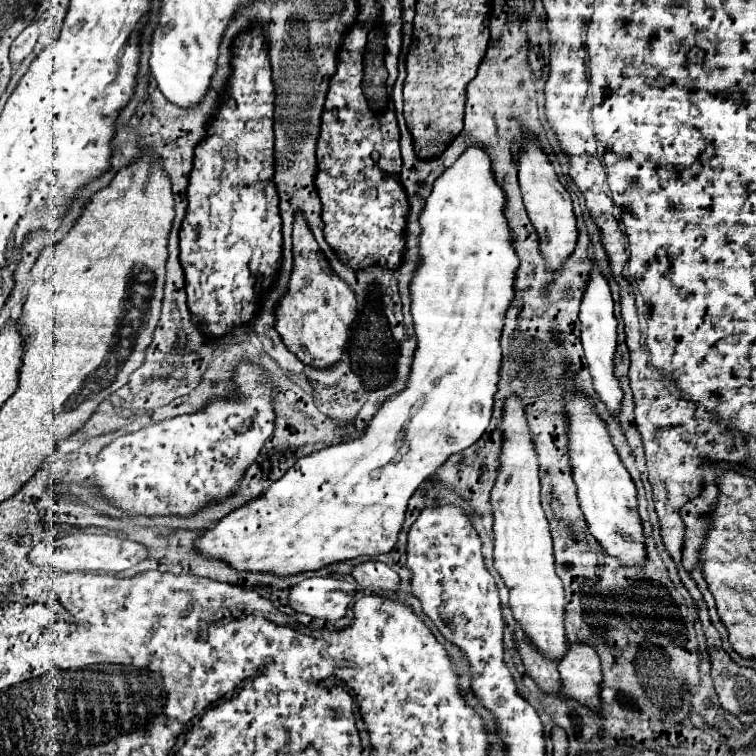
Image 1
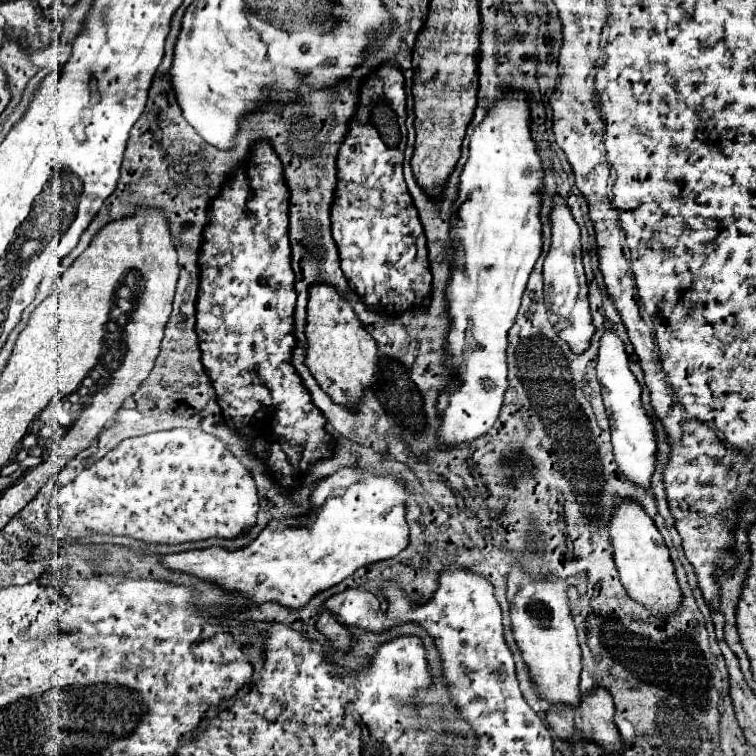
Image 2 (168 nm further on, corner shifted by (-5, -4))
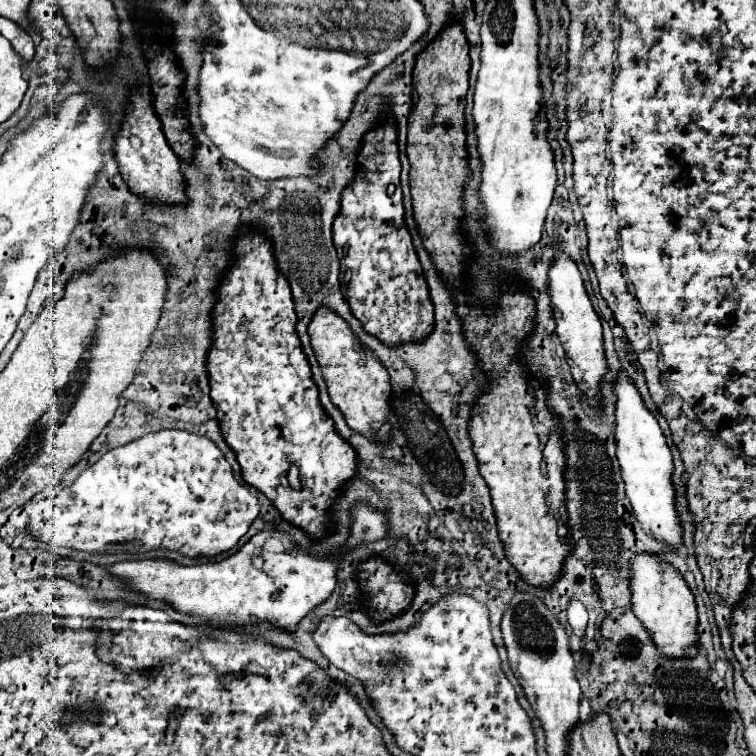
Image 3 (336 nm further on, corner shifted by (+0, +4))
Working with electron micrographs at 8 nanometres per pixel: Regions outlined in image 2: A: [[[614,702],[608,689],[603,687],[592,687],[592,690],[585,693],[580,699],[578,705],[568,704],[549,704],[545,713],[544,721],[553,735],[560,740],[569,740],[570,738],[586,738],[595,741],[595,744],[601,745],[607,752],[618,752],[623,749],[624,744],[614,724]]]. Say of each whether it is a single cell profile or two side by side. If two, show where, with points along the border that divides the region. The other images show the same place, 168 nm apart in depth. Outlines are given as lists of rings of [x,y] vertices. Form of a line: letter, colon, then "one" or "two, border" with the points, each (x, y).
A: one

